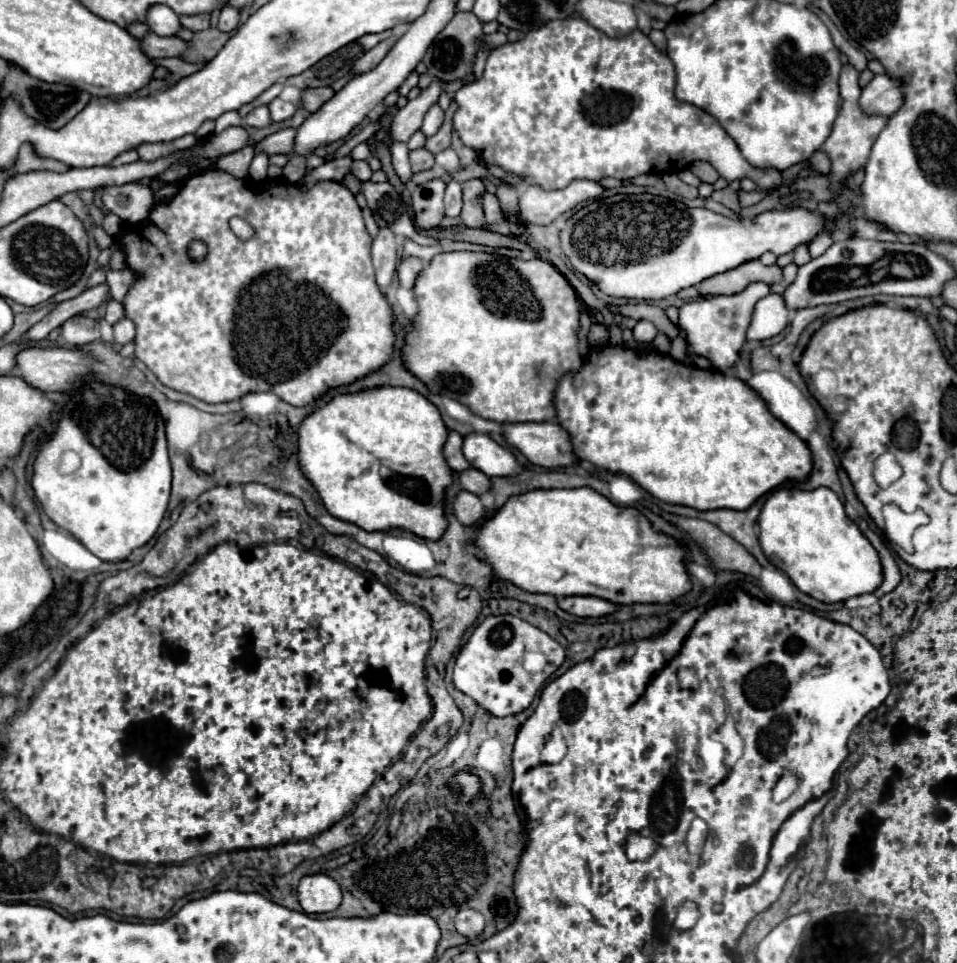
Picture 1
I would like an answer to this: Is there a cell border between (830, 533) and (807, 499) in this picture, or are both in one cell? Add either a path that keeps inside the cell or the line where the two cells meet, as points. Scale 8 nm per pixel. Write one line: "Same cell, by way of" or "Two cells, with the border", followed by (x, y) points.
Same cell, by way of (827, 524)

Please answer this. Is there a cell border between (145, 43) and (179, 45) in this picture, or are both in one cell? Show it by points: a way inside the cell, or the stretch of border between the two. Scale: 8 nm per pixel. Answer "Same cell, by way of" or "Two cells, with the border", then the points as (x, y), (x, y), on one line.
Same cell, by way of (162, 44)

